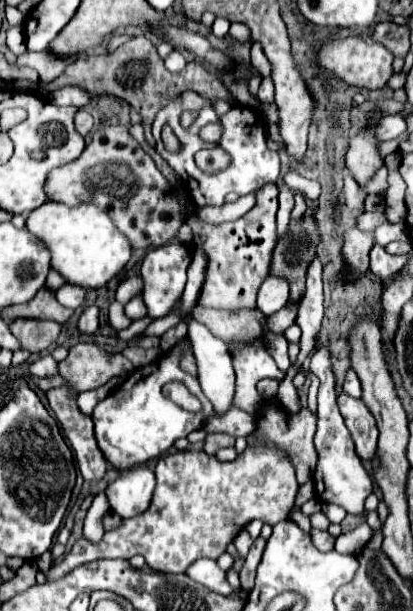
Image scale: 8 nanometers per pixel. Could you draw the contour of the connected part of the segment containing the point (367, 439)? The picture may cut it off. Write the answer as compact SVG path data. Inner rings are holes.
M341 393L337 397L341 415L345 419L347 429L351 431L351 437L355 441L355 451L363 461L371 461L375 457L377 449L377 425L375 417L363 403L363 399L355 399L347 393Z

